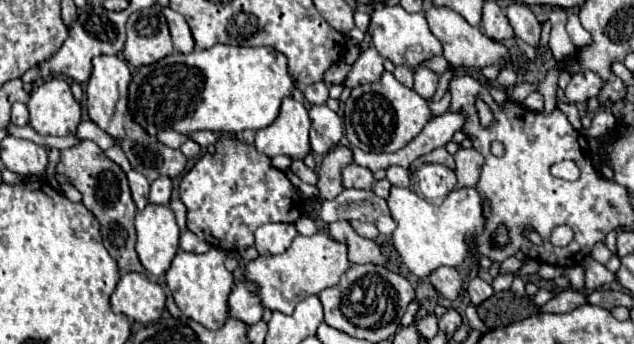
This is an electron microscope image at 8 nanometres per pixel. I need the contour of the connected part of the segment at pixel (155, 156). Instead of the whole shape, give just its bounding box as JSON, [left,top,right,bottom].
[86,55,186,181]

